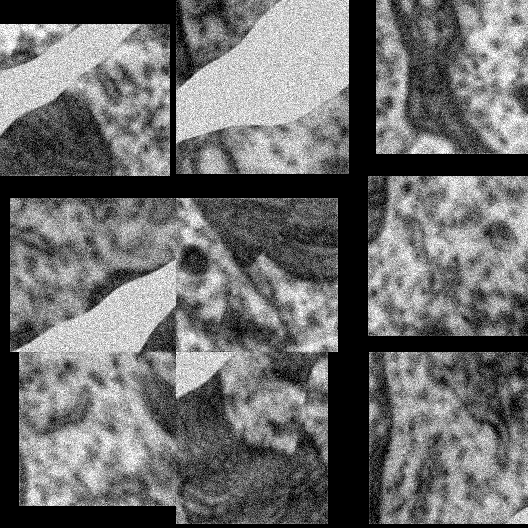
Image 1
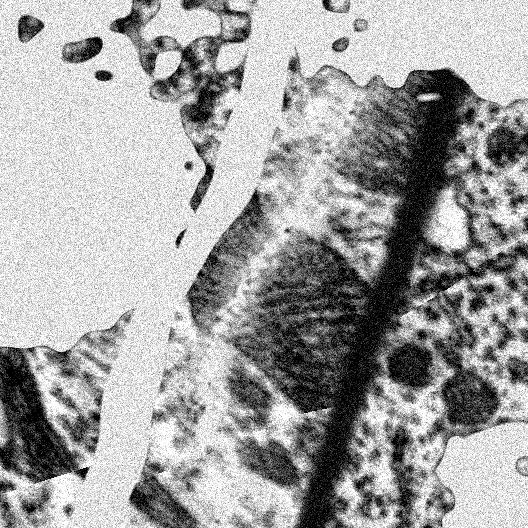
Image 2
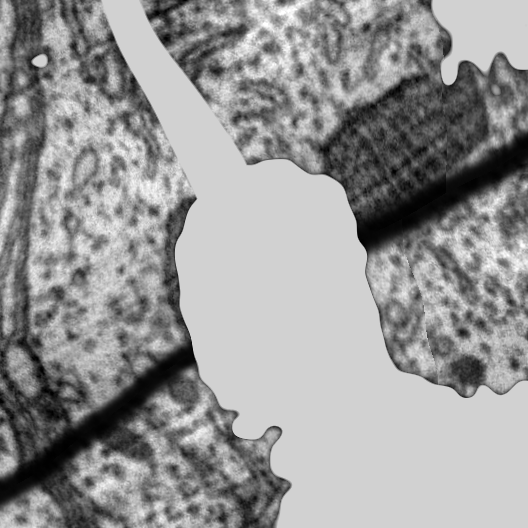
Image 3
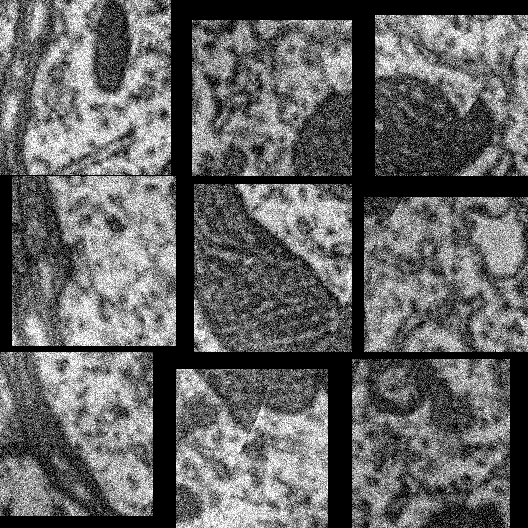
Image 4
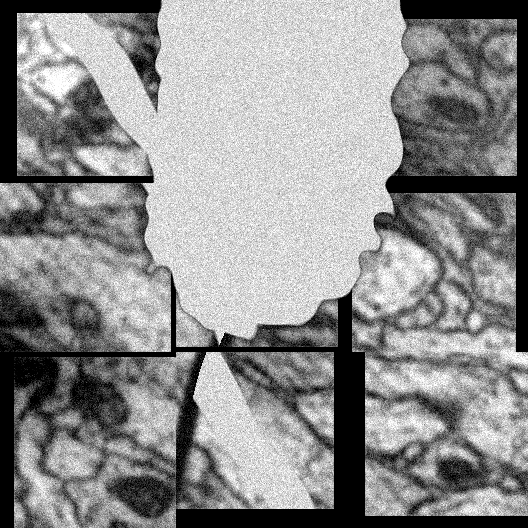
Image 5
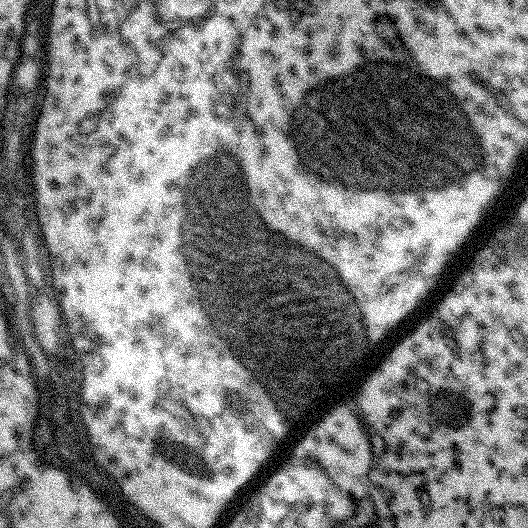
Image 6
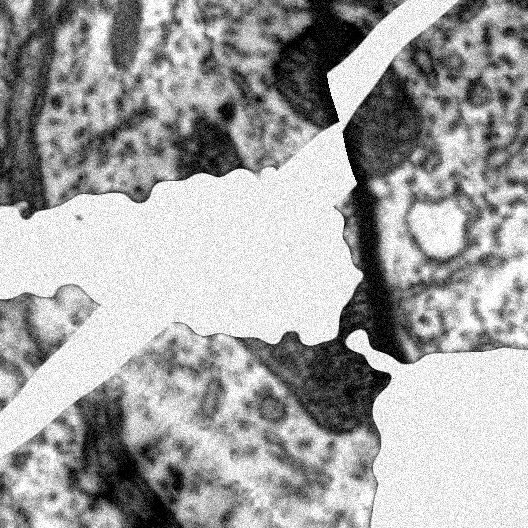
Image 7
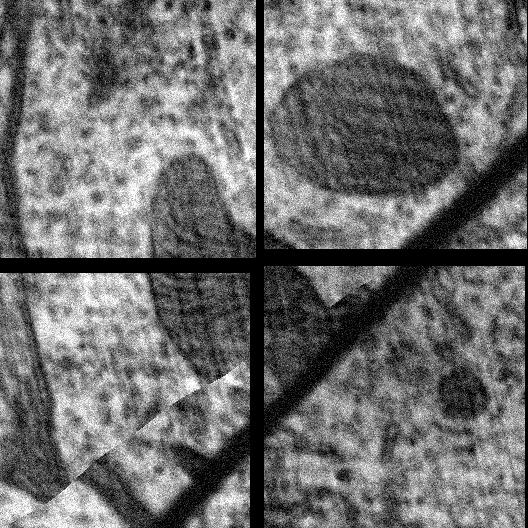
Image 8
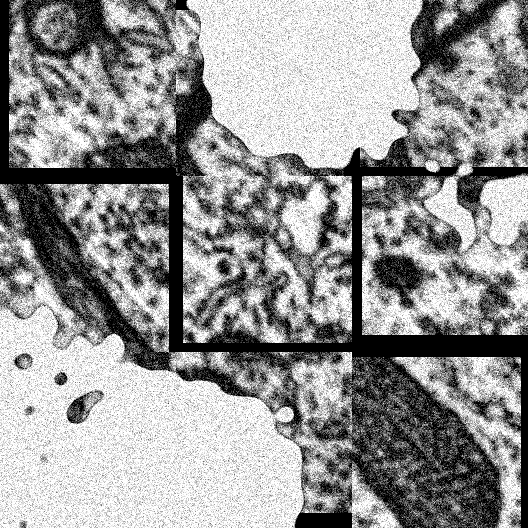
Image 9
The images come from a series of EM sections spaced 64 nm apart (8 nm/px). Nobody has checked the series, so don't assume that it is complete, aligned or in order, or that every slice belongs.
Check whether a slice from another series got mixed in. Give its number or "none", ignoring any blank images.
5

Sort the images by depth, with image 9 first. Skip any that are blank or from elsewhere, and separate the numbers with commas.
9, 4, 7, 2, 8, 6, 3, 1

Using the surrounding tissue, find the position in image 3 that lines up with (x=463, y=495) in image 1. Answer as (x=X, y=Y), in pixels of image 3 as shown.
(x=117, y=209)

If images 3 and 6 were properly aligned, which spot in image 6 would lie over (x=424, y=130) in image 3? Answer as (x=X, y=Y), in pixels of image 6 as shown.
(x=399, y=106)

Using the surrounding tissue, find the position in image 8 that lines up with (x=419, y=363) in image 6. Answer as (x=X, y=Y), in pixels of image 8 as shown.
(x=434, y=350)

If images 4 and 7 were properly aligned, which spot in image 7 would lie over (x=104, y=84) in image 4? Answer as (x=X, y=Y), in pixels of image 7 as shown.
(x=120, y=54)

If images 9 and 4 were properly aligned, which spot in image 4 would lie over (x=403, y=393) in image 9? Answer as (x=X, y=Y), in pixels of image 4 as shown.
(x=261, y=249)

